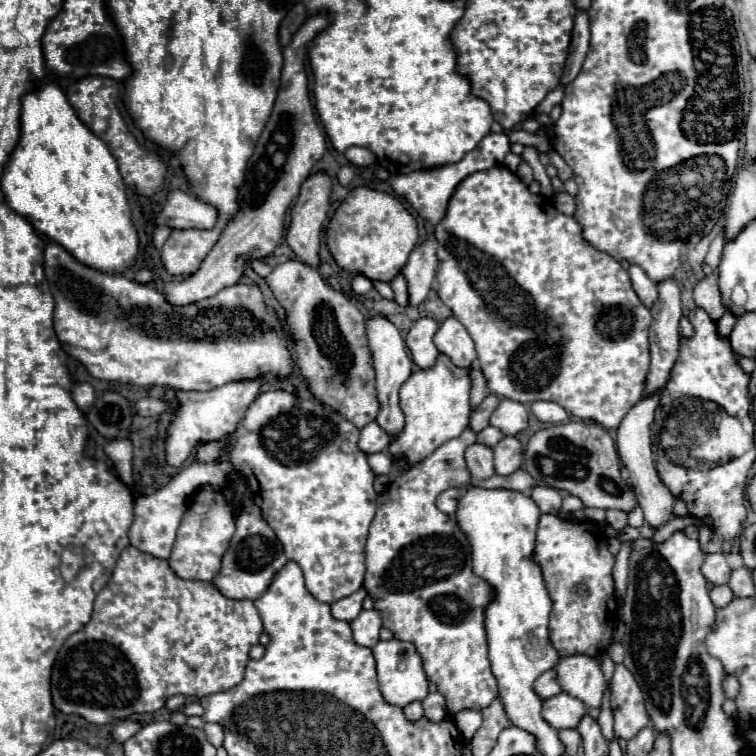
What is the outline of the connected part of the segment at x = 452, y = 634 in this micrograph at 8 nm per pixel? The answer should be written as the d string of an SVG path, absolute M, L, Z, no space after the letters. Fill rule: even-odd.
M468 426L458 438L442 444L434 454L430 454L428 458L420 460L418 464L410 466L406 472L400 472L394 476L394 480L390 482L388 490L384 490L378 498L378 512L370 524L370 534L368 534L368 542L366 542L366 576L364 576L364 588L368 590L368 594L374 598L374 604L376 604L376 610L382 614L382 620L384 620L384 626L388 630L392 630L394 638L398 640L408 640L408 642L414 642L416 644L416 650L420 652L422 656L422 662L424 662L424 670L428 674L428 680L434 682L438 686L438 692L446 698L446 704L448 704L448 710L454 714L458 710L464 710L464 708L476 708L476 710L482 710L486 708L496 696L498 696L498 684L496 684L496 678L490 670L490 660L488 660L488 644L486 644L486 632L484 632L484 608L486 604L492 600L492 588L482 580L482 578L476 578L472 574L472 556L470 556L470 544L466 540L466 536L456 528L456 522L454 518L450 518L448 514L440 512L436 508L436 496L446 490L446 488L464 488L472 482L470 478L470 472L466 468L466 462L464 462L464 450L466 446L474 444L476 442L476 432Z

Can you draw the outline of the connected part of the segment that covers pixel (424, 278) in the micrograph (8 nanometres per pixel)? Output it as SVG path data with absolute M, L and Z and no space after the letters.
M436 240L416 246L410 252L410 258L402 270L402 276L408 282L408 306L418 306L426 300L434 274L436 274L438 258L436 258Z

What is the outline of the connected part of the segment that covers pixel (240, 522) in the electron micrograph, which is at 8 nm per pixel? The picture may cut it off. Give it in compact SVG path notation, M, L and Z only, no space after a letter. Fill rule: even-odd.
M246 496L242 500L242 510L236 516L236 534L232 536L230 548L222 558L220 574L218 578L212 580L214 586L218 586L222 594L234 600L258 600L272 584L278 570L286 566L286 562L288 558L284 556L282 544L276 538L274 530L268 526L268 522L264 520L262 508L250 496Z

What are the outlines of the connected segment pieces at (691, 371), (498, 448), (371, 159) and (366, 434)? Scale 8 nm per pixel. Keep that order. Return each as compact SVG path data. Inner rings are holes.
M696 308L688 314L690 324L694 326L692 338L680 338L680 354L670 370L668 384L662 392L662 406L670 404L676 398L710 398L712 402L718 402L728 414L734 414L740 422L750 424L750 399L748 397L748 380L750 376L738 366L734 352L730 348L730 342L726 338L720 338L716 332L716 322L702 310Z
M504 436L494 446L494 468L496 474L512 474L522 464L522 444L516 436Z
M350 146L346 150L346 158L348 162L358 164L358 166L372 166L376 162L376 156L368 148L362 148L362 146Z
M370 422L360 430L360 450L366 454L376 454L376 452L384 452L390 444L390 436L376 424Z

